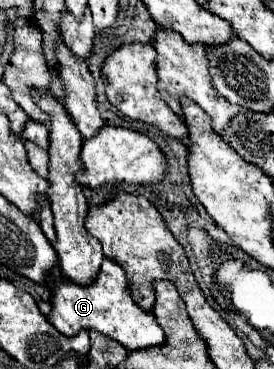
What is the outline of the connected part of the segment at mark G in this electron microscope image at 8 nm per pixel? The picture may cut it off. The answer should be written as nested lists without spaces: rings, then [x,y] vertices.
[[[106,260],[102,262],[100,274],[90,286],[78,286],[60,280],[54,296],[52,296],[52,314],[50,322],[54,328],[64,336],[76,336],[80,330],[98,330],[110,340],[120,342],[128,352],[140,348],[160,348],[164,346],[164,330],[152,316],[152,312],[142,310],[128,288],[126,272],[116,262]]]

